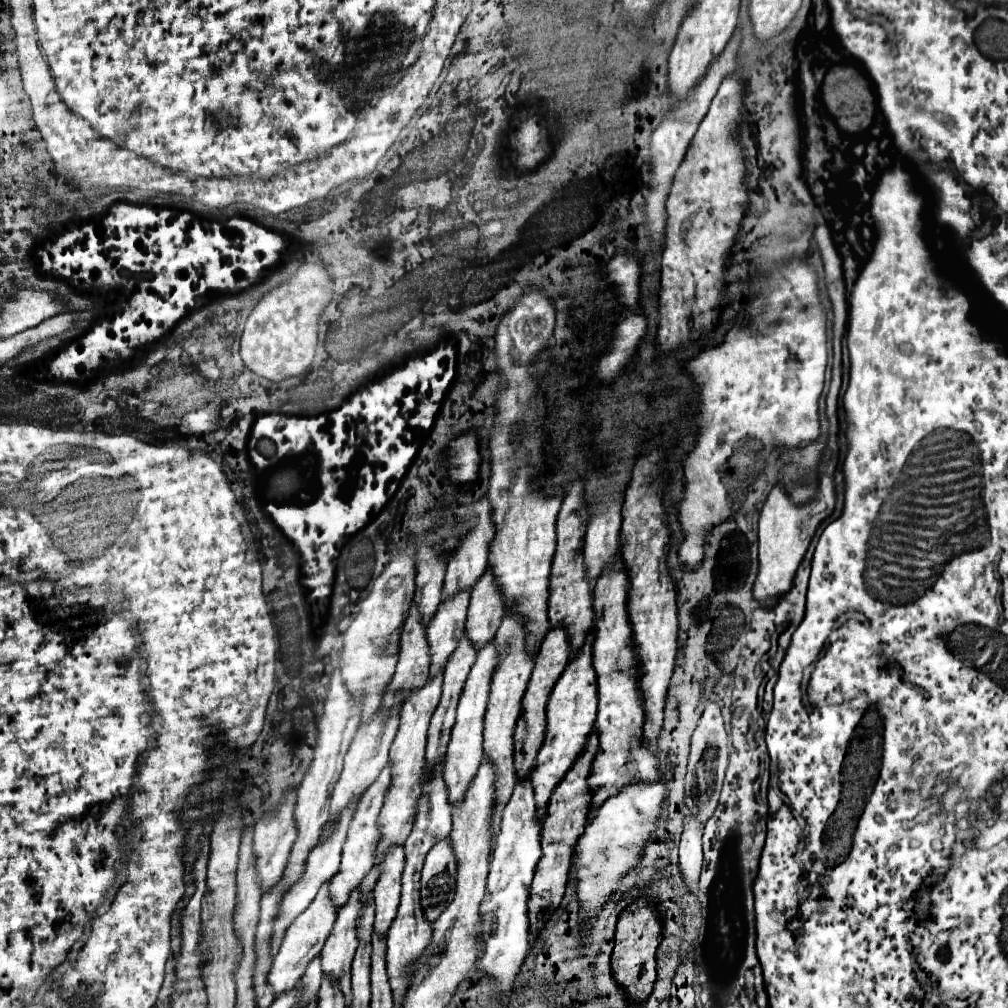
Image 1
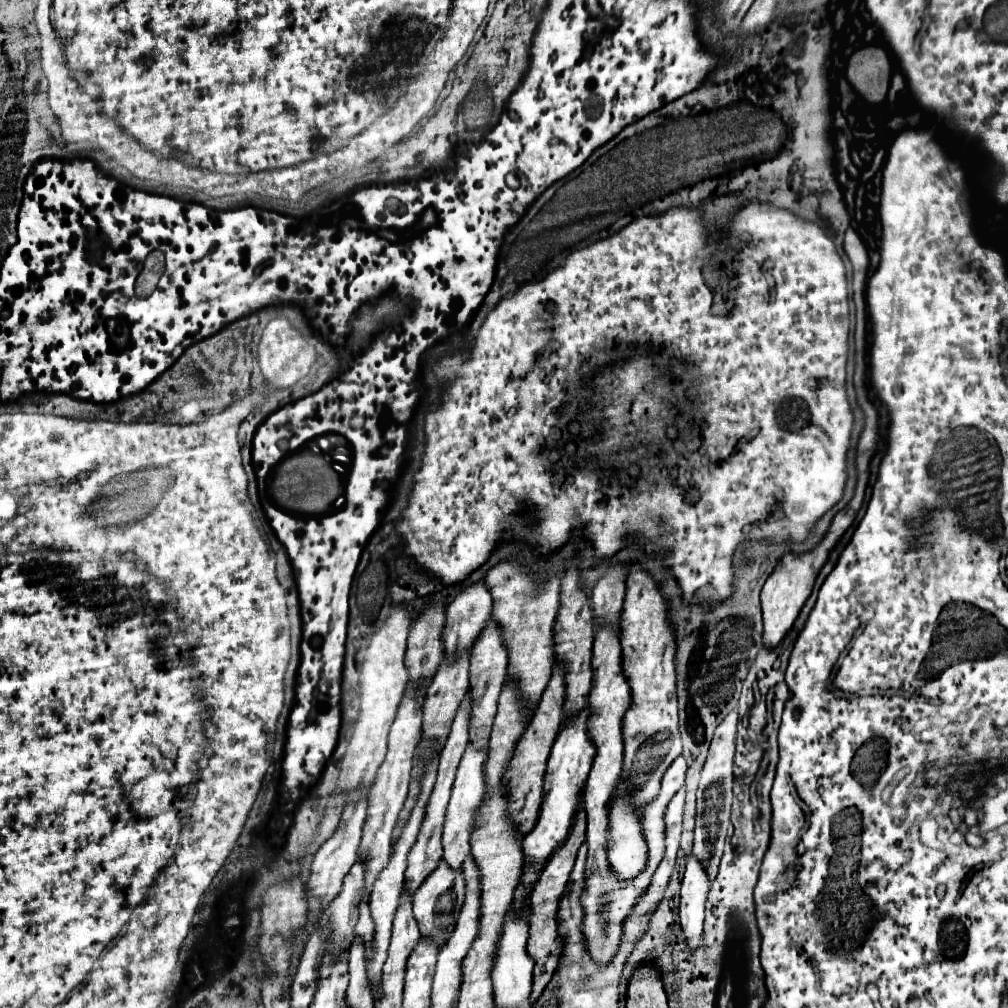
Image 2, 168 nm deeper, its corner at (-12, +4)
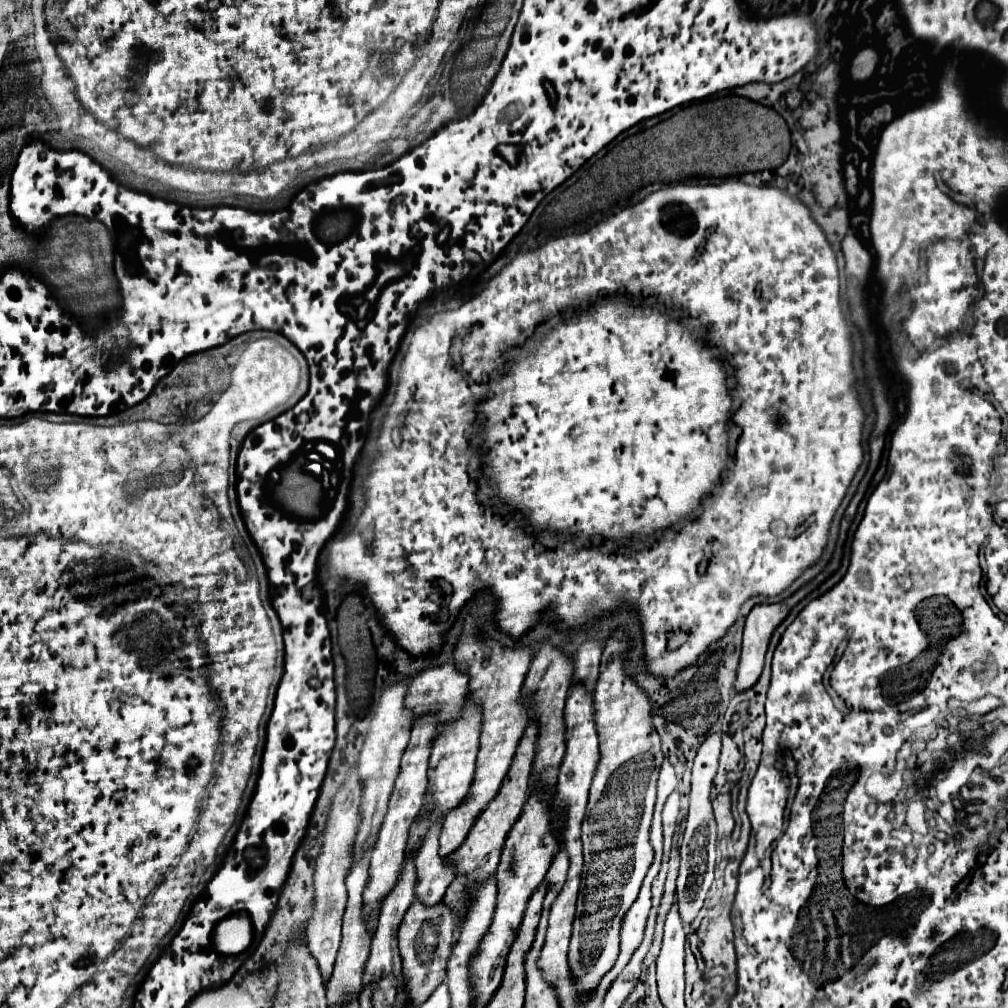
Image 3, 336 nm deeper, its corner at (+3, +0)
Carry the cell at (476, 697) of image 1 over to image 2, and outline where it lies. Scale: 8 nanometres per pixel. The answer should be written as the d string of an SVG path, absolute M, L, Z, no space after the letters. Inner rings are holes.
M472 744L466 746L466 752L460 760L458 766L458 774L456 774L456 782L452 788L452 798L446 810L446 822L444 822L444 832L442 832L442 846L444 846L444 854L442 860L454 868L460 870L464 860L470 856L470 834L472 834L472 824L474 824L474 816L478 812L478 806L482 802L484 796L484 762L488 758L486 750L476 750Z

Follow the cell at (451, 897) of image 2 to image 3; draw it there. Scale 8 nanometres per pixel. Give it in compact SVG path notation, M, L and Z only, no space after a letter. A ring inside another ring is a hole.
M413 902L405 912L405 918L399 926L399 950L403 958L403 978L407 984L409 1000L417 1006L425 1002L431 992L445 978L445 964L453 946L453 914L445 902L437 906L425 906L423 902Z

